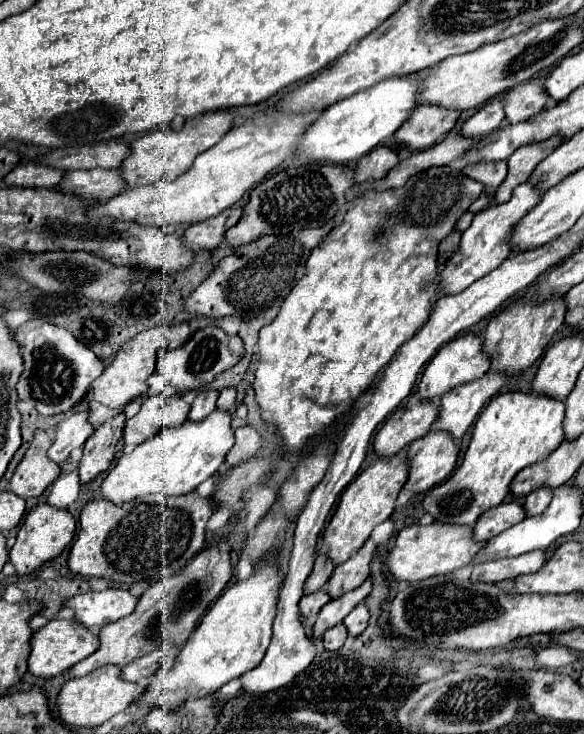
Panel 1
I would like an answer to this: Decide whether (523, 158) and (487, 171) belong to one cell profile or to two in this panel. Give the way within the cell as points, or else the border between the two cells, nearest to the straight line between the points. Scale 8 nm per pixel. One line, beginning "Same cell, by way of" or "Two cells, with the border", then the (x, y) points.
Two cells, with the border (488, 206), (495, 197), (497, 188), (507, 177), (508, 166), (506, 160)

